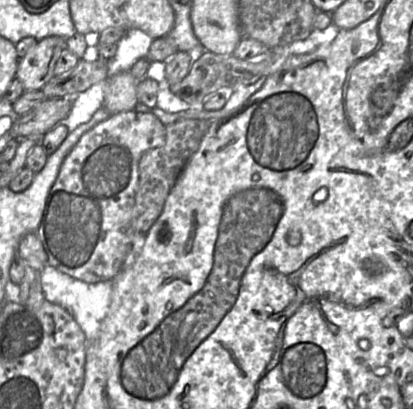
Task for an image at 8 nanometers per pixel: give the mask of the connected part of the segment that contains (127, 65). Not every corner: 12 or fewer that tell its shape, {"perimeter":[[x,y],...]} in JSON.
{"perimeter":[[129,29],[117,43],[108,76],[129,71],[153,40]]}

